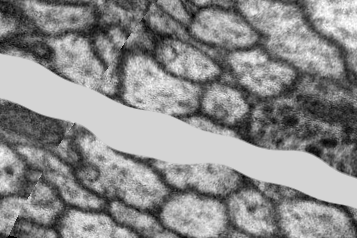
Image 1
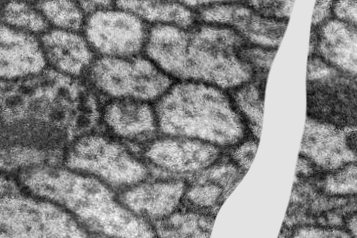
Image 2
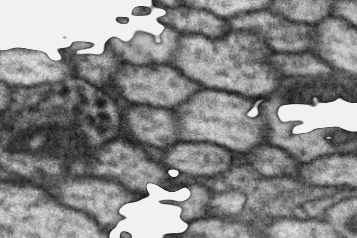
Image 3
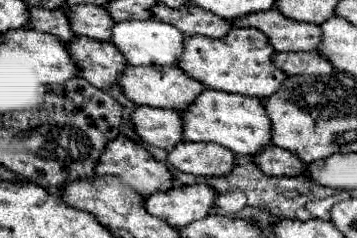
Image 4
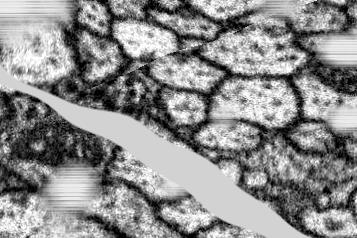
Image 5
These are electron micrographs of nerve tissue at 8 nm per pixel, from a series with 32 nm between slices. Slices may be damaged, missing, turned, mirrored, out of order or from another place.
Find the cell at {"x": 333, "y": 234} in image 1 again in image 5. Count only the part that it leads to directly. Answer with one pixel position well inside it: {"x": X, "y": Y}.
{"x": 26, "y": 50}

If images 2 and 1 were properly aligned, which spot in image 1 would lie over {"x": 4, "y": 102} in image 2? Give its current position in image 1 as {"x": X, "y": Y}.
{"x": 339, "y": 144}

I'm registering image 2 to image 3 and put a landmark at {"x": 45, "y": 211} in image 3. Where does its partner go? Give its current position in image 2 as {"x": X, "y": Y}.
{"x": 18, "y": 202}

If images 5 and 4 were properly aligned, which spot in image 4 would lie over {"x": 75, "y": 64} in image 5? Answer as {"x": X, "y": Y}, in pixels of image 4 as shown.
{"x": 81, "y": 70}

